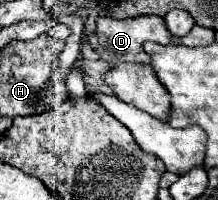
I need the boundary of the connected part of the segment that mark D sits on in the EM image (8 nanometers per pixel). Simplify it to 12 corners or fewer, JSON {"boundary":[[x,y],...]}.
{"boundary":[[161,16],[97,20],[97,54],[149,64],[147,40],[171,44]]}

